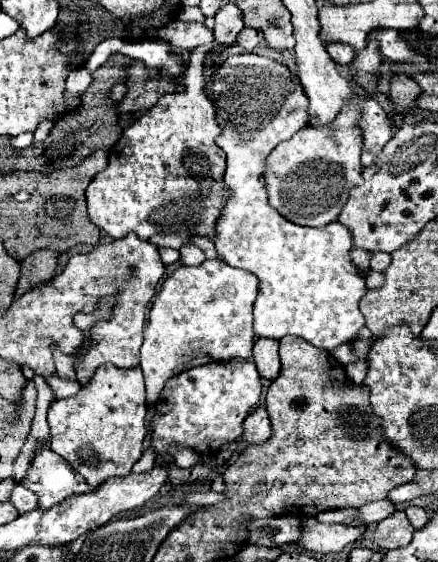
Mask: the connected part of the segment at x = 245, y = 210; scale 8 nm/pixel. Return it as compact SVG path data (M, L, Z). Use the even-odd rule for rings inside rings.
M238 54L214 66L214 74L210 76L210 100L216 108L216 122L220 124L220 128L224 128L222 134L216 138L216 144L226 152L228 160L222 178L228 196L216 222L214 244L226 264L258 276L259 292L254 302L254 336L282 340L290 334L290 308L304 306L292 308L292 334L308 340L318 348L324 348L328 352L332 350L332 356L342 364L356 362L358 356L354 354L352 344L344 342L352 342L358 330L364 326L359 302L367 287L365 279L356 272L356 266L350 260L354 243L349 230L340 222L332 222L324 228L304 228L288 222L268 204L264 182L260 182L266 154L272 152L278 142L292 138L296 130L308 124L308 96L300 80L290 72L288 66L278 64L270 58L258 54Z

